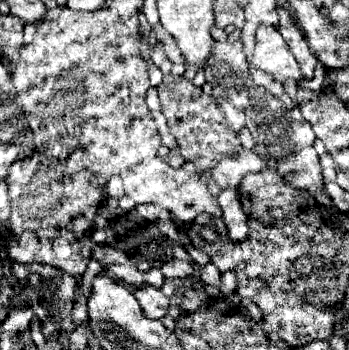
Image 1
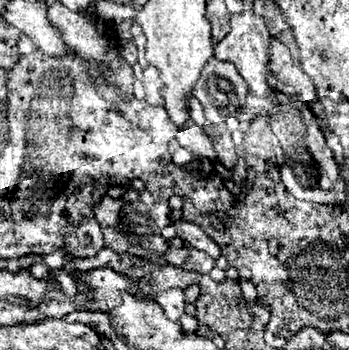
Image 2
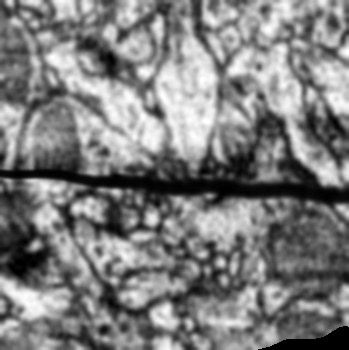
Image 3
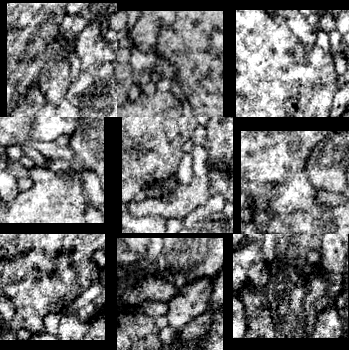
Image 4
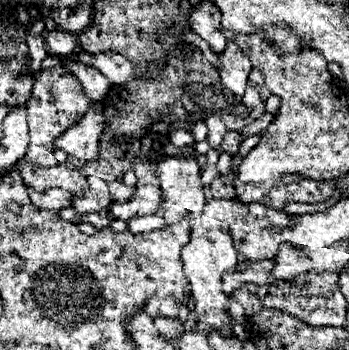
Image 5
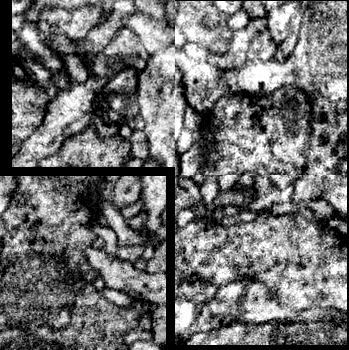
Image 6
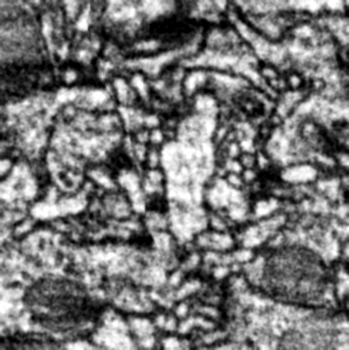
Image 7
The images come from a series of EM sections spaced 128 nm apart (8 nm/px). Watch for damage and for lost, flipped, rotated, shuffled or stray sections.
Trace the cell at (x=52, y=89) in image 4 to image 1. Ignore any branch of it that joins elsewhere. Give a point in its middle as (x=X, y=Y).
(x=296, y=40)

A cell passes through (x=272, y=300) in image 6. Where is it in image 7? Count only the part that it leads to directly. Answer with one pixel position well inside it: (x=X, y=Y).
(x=112, y=334)

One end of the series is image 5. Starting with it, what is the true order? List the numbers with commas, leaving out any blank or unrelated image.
5, 7, 6, 3, 2, 1, 4

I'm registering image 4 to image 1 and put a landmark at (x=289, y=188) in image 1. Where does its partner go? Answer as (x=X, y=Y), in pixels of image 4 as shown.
(x=46, y=177)

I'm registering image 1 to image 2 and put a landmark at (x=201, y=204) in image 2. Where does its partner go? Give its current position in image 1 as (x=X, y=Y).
(x=190, y=208)

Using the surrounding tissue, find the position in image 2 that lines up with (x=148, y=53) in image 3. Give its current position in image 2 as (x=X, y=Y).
(x=138, y=34)

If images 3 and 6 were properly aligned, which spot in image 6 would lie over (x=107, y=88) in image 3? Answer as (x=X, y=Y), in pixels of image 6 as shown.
(x=237, y=60)

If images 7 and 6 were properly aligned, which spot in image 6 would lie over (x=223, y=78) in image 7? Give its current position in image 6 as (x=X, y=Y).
(x=133, y=84)

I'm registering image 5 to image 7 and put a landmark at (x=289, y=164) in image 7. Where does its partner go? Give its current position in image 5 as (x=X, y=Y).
(x=280, y=173)

